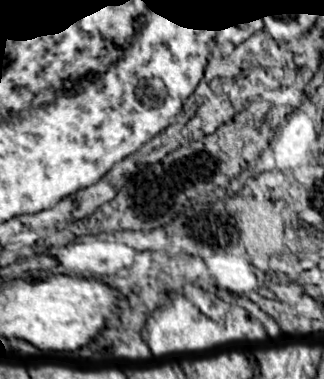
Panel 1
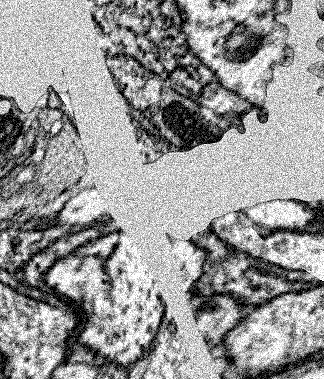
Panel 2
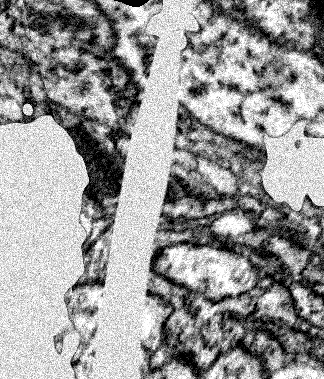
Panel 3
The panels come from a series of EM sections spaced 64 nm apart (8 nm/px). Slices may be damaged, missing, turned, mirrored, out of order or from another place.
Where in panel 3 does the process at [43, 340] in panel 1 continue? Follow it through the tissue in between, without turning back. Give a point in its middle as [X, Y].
[220, 274]

